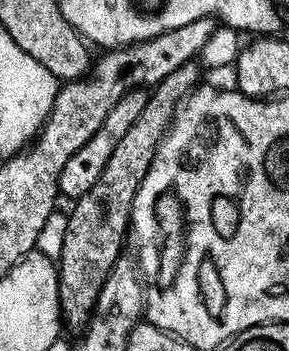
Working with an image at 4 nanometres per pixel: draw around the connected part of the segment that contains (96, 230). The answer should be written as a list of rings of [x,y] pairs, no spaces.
[[[192,61],[188,64],[180,64],[180,68],[176,68],[176,72],[168,72],[168,76],[164,76],[164,80],[160,80],[154,85],[146,95],[144,112],[140,112],[140,116],[136,116],[132,128],[128,128],[128,132],[121,138],[120,144],[116,144],[112,157],[108,160],[108,165],[104,168],[104,172],[100,172],[100,180],[96,180],[96,184],[92,184],[92,188],[88,188],[88,192],[84,192],[84,196],[80,196],[71,205],[74,207],[68,210],[66,214],[68,232],[64,232],[64,252],[60,252],[60,256],[56,259],[58,303],[62,309],[62,321],[67,331],[81,332],[85,330],[86,323],[94,317],[94,305],[100,296],[100,288],[104,288],[104,280],[108,280],[108,272],[112,272],[116,260],[123,257],[122,241],[125,243],[128,238],[130,213],[138,186],[144,180],[144,176],[148,176],[148,168],[156,156],[156,148],[166,135],[166,129],[170,127],[170,121],[173,120],[175,112],[181,106],[182,101],[199,85],[198,77],[201,74],[204,74],[203,67],[197,61]]]

